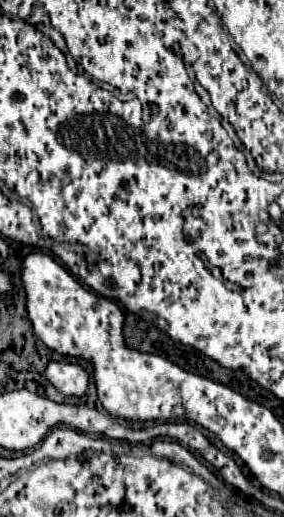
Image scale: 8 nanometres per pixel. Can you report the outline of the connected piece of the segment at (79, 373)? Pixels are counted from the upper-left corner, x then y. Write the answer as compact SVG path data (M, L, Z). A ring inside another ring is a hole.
M49 361L45 377L65 397L83 397L89 387L87 369L73 361Z

